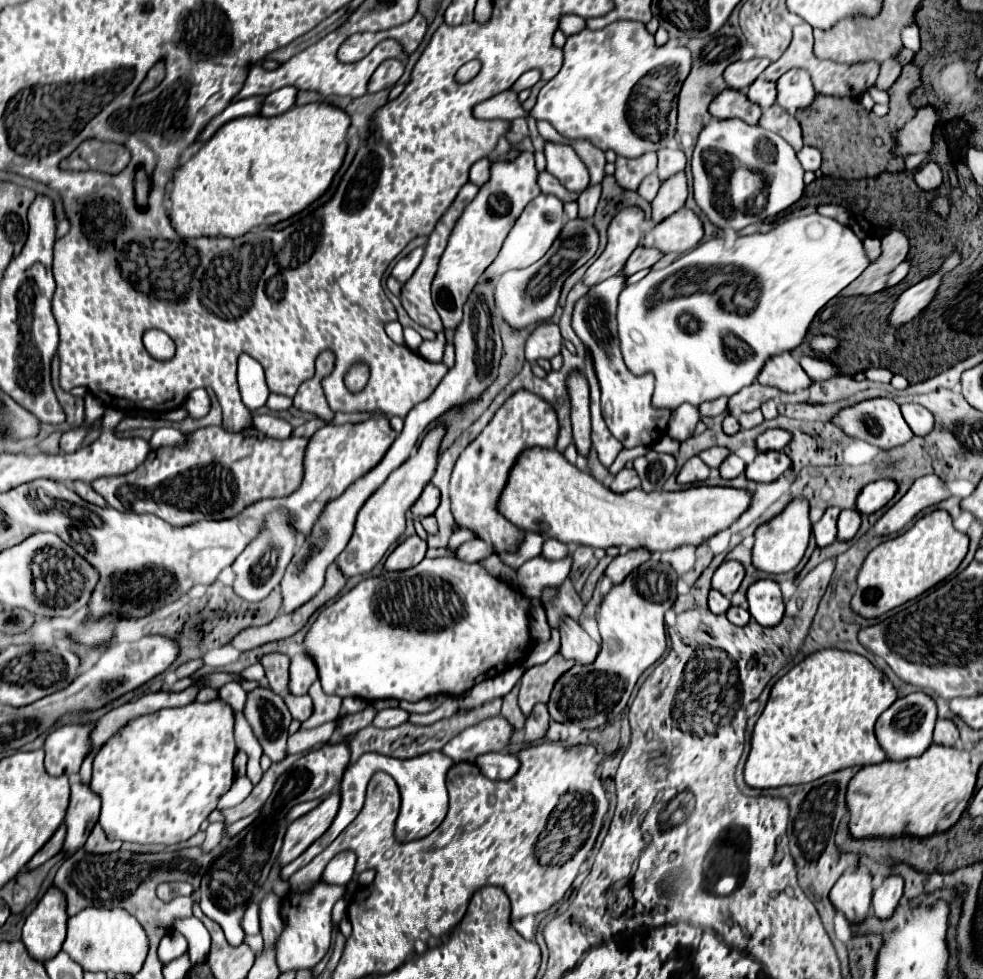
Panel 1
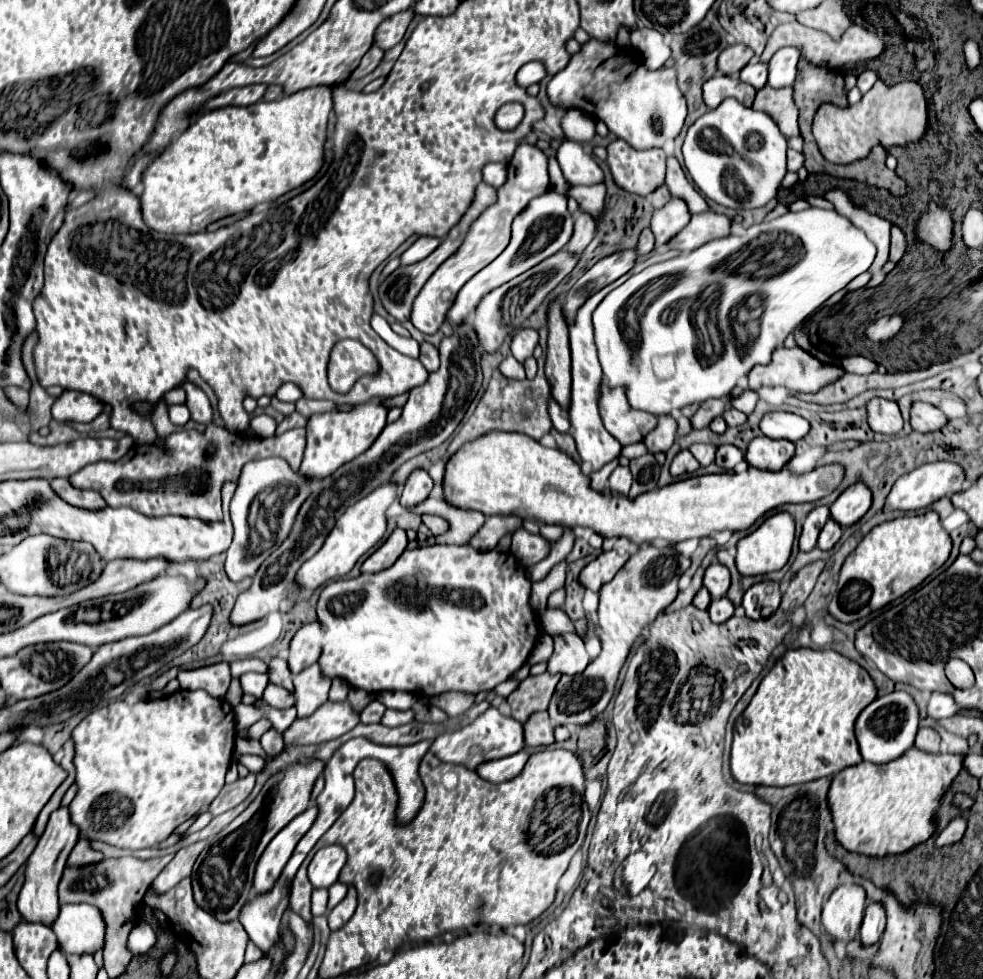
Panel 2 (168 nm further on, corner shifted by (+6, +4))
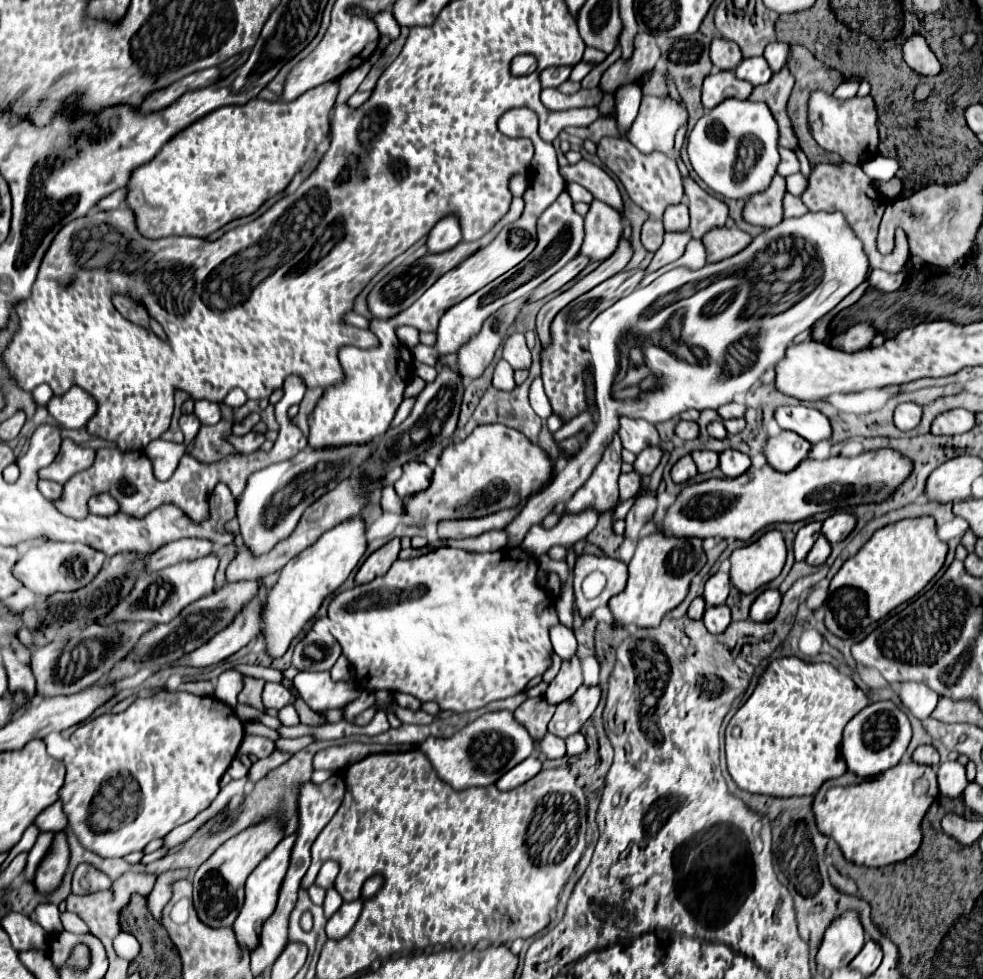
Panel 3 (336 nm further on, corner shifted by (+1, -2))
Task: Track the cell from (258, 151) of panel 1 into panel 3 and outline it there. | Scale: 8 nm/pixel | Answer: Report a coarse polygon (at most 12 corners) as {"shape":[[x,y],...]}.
{"shape":[[338,82],[210,112],[132,172],[146,238],[206,238],[280,194]]}

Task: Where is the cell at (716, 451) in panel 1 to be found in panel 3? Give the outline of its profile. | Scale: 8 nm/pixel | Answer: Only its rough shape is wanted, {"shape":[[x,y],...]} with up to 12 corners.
{"shape":[[710,450],[692,452],[698,472],[718,466],[718,454]]}

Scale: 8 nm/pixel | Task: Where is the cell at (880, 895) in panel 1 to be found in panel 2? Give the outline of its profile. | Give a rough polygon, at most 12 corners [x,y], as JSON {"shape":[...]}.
{"shape":[[869,904],[861,924],[861,946],[873,946],[885,930],[885,910]]}

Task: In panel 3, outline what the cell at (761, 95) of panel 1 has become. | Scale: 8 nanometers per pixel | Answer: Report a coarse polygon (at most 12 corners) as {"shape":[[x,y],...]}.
{"shape":[[762,56],[744,58],[734,72],[752,86],[772,78]]}

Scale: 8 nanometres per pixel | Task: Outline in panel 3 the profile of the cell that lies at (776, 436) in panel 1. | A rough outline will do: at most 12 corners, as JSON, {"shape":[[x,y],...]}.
{"shape":[[780,406],[782,430],[810,444],[830,436],[824,414],[806,406]]}

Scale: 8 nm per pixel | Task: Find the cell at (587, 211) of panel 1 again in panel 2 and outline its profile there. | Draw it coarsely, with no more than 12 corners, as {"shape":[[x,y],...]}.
{"shape":[[589,214],[575,216],[575,232],[567,252],[581,254],[595,236]]}

